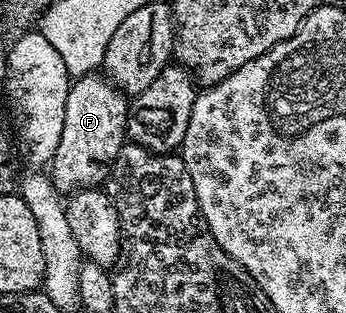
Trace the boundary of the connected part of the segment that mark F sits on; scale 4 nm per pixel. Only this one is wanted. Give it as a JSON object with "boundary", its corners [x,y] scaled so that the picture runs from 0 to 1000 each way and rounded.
{"boundary":[[[266,236],[208,252],[199,313],[188,313],[188,403],[176,403],[176,454],[142,527],[147,578],[176,620],[225,613],[231,601],[295,591],[321,553],[321,521],[367,447],[373,319],[306,240]]]}

